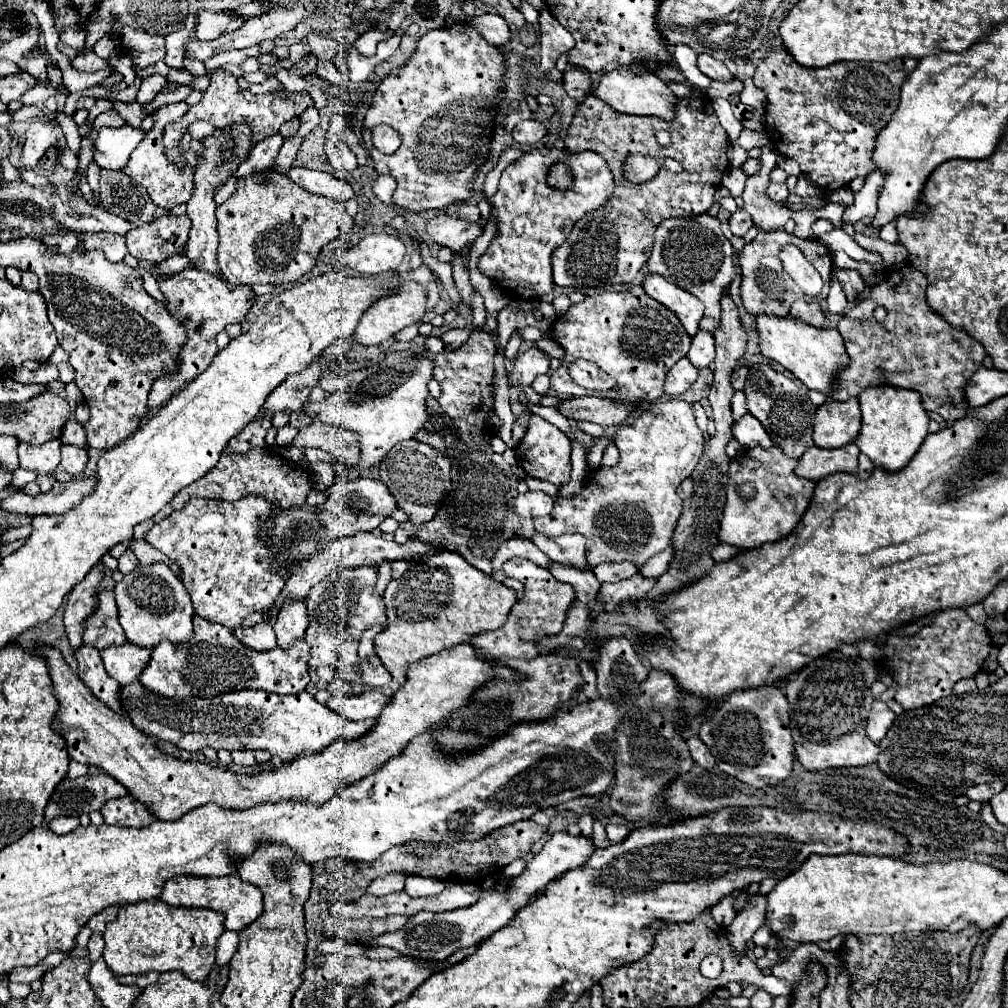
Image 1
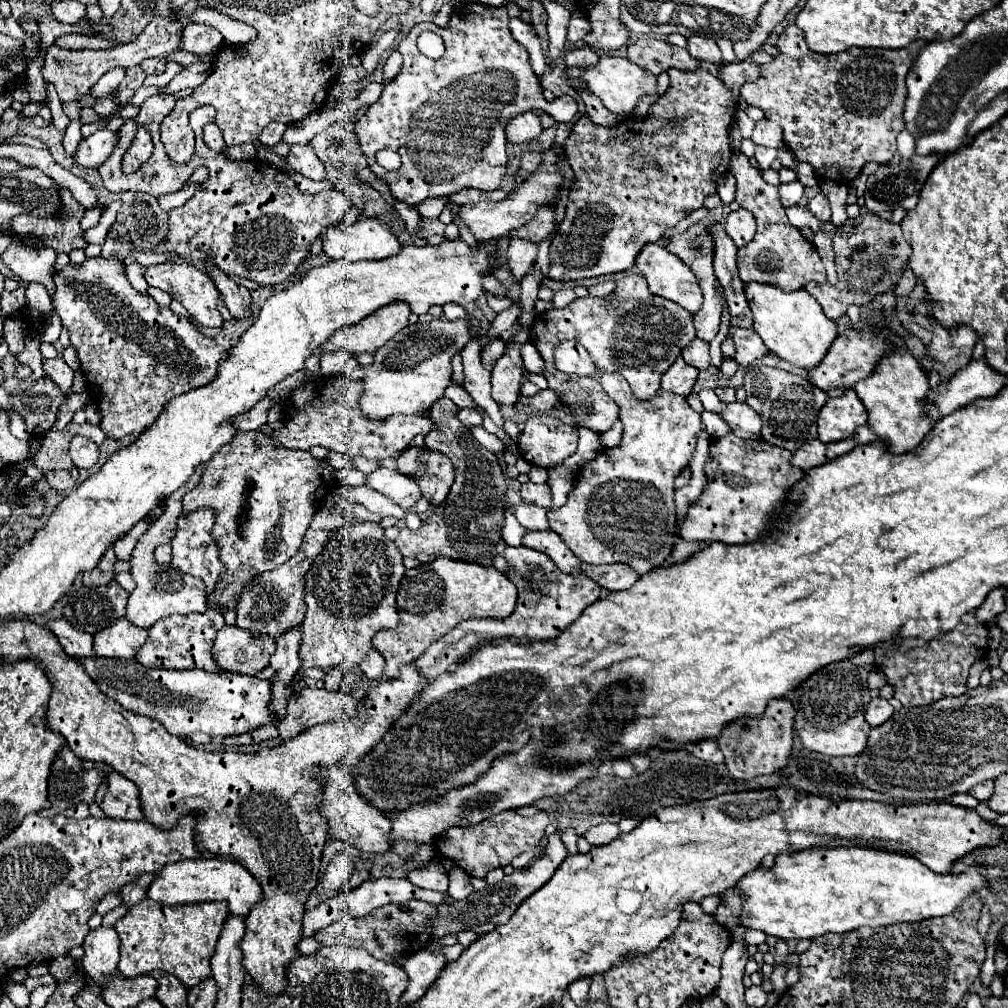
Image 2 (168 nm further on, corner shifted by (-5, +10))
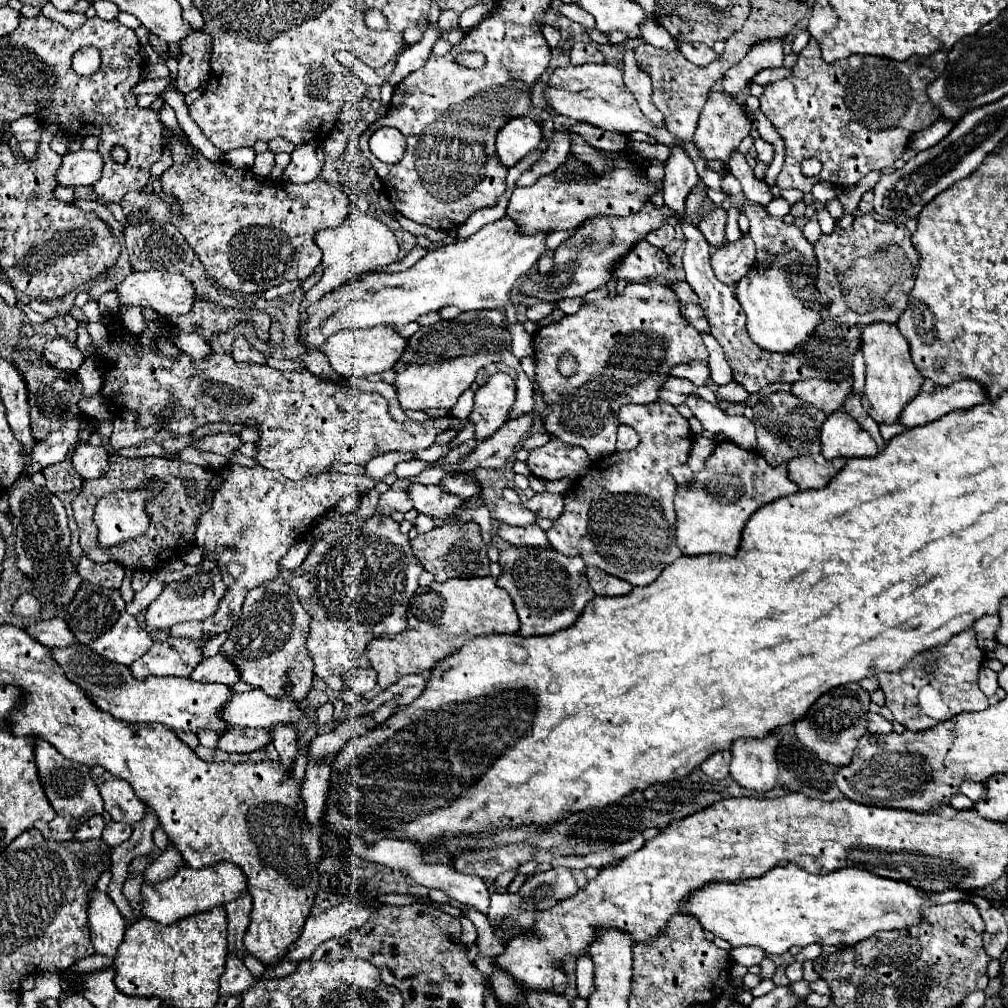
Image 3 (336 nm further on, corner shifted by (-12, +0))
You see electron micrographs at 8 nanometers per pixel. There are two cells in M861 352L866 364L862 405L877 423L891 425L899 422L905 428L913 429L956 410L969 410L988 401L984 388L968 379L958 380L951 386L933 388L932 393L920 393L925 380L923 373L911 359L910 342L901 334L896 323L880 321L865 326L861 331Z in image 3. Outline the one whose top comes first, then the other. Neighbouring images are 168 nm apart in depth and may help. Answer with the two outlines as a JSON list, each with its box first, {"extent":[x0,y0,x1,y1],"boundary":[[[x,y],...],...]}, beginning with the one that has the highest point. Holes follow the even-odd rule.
[{"extent":[861,322,923,423],"boundary":[[[873,322],[861,331],[861,352],[865,357],[865,388],[861,395],[867,414],[877,423],[898,422],[903,408],[920,394],[923,373],[911,359],[910,342],[901,334],[896,323]]]},{"extent":[898,380,987,429],"boundary":[[[958,380],[947,387],[933,388],[932,393],[915,396],[899,415],[898,422],[905,428],[913,429],[956,410],[969,410],[977,404],[987,402],[984,388],[974,380]]]}]

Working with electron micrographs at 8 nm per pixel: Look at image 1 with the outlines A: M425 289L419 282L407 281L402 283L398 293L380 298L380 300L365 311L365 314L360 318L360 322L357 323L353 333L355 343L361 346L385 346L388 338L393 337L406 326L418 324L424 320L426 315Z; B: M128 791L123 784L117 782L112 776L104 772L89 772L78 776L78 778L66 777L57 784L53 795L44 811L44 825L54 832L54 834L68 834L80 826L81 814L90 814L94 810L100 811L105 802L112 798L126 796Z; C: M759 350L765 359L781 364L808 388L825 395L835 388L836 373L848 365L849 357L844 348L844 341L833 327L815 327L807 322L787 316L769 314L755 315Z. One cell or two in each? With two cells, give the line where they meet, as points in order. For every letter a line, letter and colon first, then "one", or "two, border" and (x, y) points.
A: one
B: two, border (79, 817), (59, 815), (46, 825)
C: one

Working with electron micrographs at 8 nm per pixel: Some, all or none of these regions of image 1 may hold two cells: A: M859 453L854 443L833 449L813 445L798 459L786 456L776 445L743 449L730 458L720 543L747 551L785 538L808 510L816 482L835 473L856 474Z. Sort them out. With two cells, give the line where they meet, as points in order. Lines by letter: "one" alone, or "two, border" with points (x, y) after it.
A: two, border (798, 459), (793, 471), (797, 475), (807, 477), (815, 483)

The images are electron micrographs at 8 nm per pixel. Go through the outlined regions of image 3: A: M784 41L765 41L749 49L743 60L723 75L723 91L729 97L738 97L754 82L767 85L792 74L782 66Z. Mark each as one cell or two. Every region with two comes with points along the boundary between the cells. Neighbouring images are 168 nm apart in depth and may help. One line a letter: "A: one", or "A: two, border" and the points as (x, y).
A: two, border (781, 66), (762, 69), (752, 81)

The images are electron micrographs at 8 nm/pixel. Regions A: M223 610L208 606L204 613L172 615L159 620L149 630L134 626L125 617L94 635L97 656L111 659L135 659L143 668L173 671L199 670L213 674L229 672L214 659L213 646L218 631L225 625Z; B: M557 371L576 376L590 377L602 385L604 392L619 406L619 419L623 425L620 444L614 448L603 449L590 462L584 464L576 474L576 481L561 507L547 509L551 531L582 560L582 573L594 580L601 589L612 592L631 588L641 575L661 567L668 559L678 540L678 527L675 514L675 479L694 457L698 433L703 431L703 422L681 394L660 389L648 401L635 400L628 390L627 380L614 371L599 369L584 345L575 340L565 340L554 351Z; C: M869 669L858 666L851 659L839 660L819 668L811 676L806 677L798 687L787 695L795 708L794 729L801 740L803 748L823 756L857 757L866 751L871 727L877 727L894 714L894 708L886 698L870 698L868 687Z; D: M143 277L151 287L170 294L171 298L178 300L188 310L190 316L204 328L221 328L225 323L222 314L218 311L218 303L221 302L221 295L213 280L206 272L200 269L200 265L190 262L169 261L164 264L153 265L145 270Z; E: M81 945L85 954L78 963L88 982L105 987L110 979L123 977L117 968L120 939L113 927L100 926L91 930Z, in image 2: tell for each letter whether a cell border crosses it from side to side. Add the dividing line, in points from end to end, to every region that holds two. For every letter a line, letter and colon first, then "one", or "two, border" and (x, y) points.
A: two, border (147, 630), (147, 640), (137, 651), (135, 658)
B: two, border (583, 563), (604, 564), (621, 561), (629, 564), (641, 574)
C: two, border (872, 698), (864, 708), (865, 721), (870, 727)
D: one
E: one

